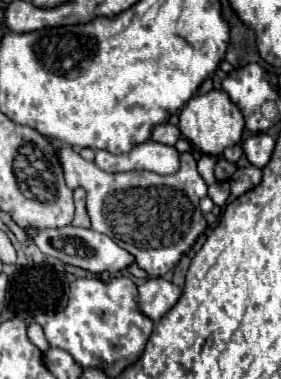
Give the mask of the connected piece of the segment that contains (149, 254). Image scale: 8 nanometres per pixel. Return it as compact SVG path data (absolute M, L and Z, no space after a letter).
M58 144L56 150L66 184L70 188L78 188L80 184L88 192L86 208L92 228L130 252L136 266L148 276L164 276L172 270L182 254L206 230L206 220L200 212L200 198L206 196L206 182L200 178L192 154L180 154L180 169L176 174L160 176L146 170L110 174L100 170L94 162L84 160L72 146Z

